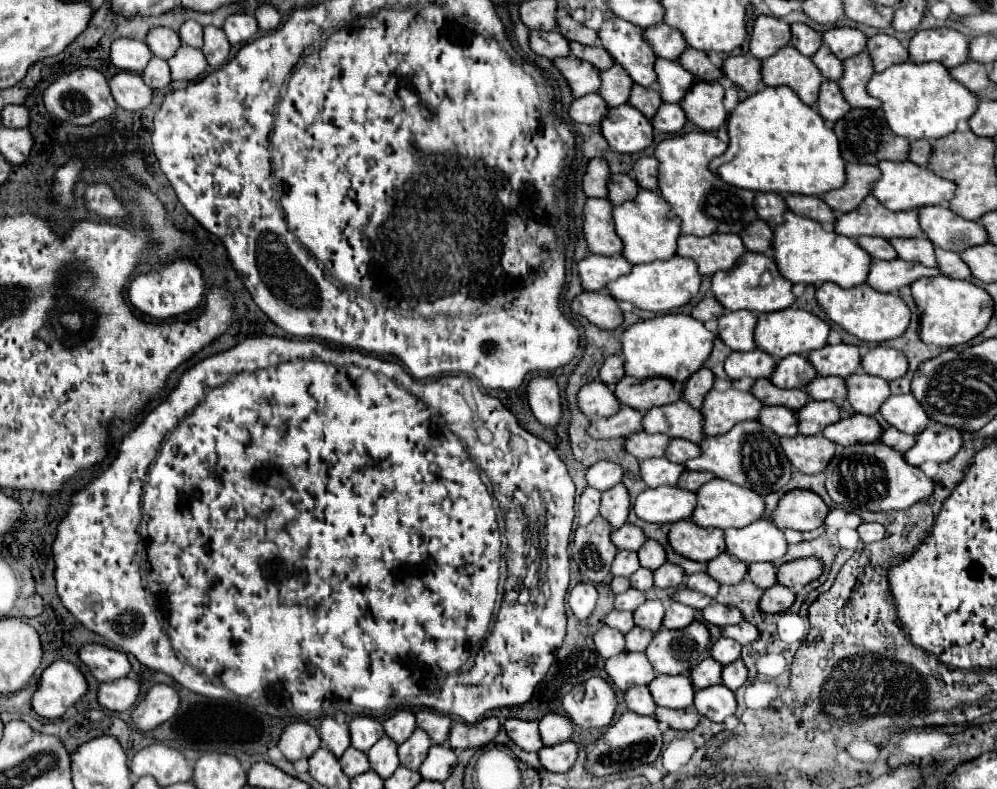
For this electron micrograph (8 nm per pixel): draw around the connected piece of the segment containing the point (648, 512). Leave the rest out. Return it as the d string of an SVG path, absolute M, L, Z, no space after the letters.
M658 486L646 488L634 504L634 512L644 522L674 524L688 520L696 508L696 494L680 486Z

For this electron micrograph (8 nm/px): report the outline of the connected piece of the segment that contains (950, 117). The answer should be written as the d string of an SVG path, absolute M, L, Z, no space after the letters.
M912 60L874 74L868 82L868 94L882 100L884 116L894 134L908 140L930 140L956 132L960 120L970 120L980 98L948 76L948 68L936 62L916 64Z

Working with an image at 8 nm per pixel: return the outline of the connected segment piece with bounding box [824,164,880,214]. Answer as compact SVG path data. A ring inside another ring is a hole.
M848 164L846 178L848 180L842 188L824 194L824 202L836 210L836 214L852 212L864 202L872 184L880 178L880 168L872 164Z

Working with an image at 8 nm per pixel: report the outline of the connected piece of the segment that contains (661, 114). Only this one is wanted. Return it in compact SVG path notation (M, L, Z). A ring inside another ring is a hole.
M662 104L658 108L652 124L654 124L654 130L658 130L658 132L676 134L684 128L686 116L684 116L684 110L680 108L680 104Z

